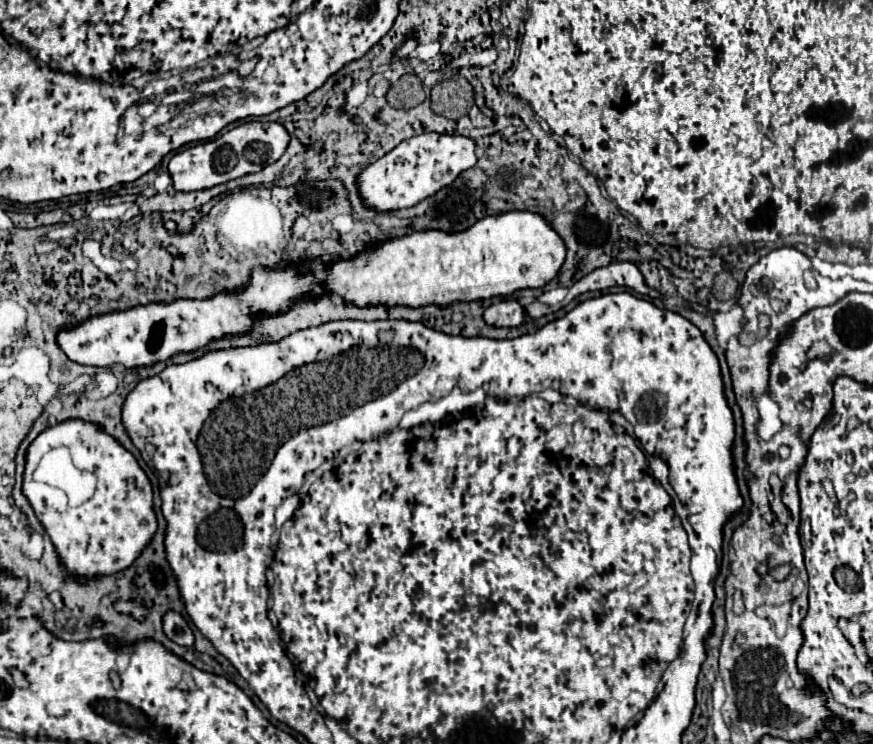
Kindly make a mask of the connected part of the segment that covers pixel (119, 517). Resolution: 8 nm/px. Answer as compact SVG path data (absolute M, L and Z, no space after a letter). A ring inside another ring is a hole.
M67 419L43 429L33 439L26 454L23 495L51 539L63 567L131 567L143 553L143 547L147 547L157 533L159 523L153 509L153 487L145 471L121 443L115 443L115 439L111 439L105 431L99 431L95 423L87 423L83 419ZM59 445L77 449L77 459L85 461L85 469L97 477L97 491L93 499L75 509L67 505L63 491L43 489L43 485L36 483L32 477L41 455Z

